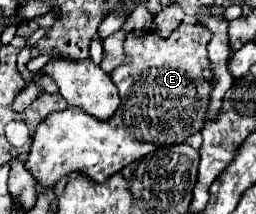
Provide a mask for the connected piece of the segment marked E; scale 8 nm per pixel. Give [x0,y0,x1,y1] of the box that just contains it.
[26,24,212,194]

